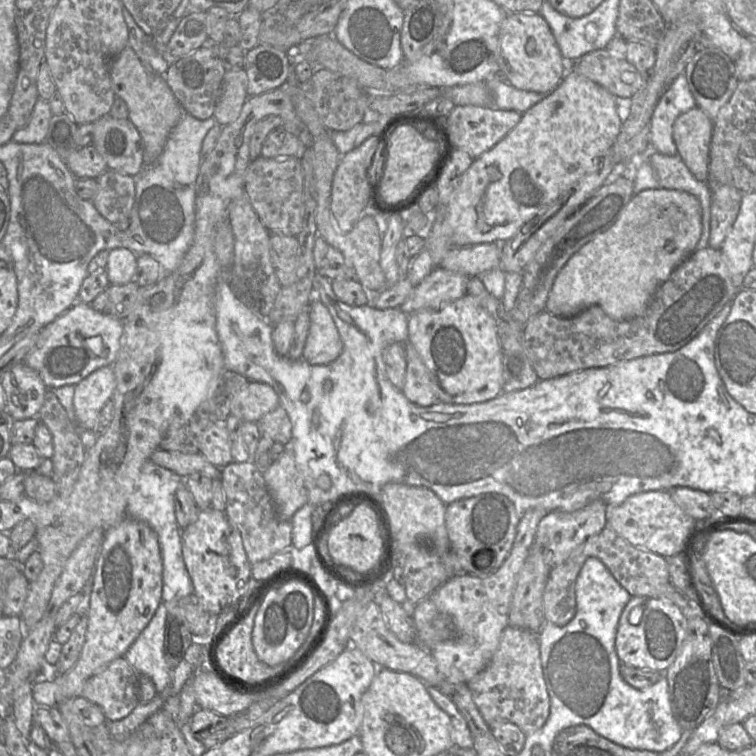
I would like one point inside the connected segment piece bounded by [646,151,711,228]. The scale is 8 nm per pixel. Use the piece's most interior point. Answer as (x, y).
(672, 173)

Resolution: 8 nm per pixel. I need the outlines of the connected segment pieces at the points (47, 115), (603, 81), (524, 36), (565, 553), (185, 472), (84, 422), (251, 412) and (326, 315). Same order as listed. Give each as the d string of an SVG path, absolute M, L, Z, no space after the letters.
M38 99L28 124L16 131L12 140L24 144L45 143L49 121L53 116L48 101Z
M605 49L589 52L579 58L573 71L602 86L616 99L632 99L648 81L648 75L641 73L626 59L613 57Z
M539 13L506 15L499 29L497 63L509 83L524 91L549 94L566 76L561 51L548 23Z
M594 500L582 509L574 512L547 511L538 525L534 543L540 543L544 548L547 564L552 568L562 564L570 554L589 537L598 534L607 526L607 505L602 500Z
M157 449L150 457L155 464L173 471L183 479L200 472L212 479L220 478L221 468L209 462L200 452L187 454L180 451Z
M113 365L103 366L75 385L75 423L79 430L98 431L99 415L116 387Z
M250 381L232 399L230 415L242 421L258 422L280 405L276 391L270 385Z
M314 299L309 305L310 329L303 357L314 365L328 365L343 352L343 342L339 330L328 308Z

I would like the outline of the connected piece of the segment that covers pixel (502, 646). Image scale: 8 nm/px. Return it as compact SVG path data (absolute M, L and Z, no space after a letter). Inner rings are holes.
M508 625L491 661L467 686L489 726L492 723L511 722L526 735L540 729L550 714L550 698L543 677L538 633Z

